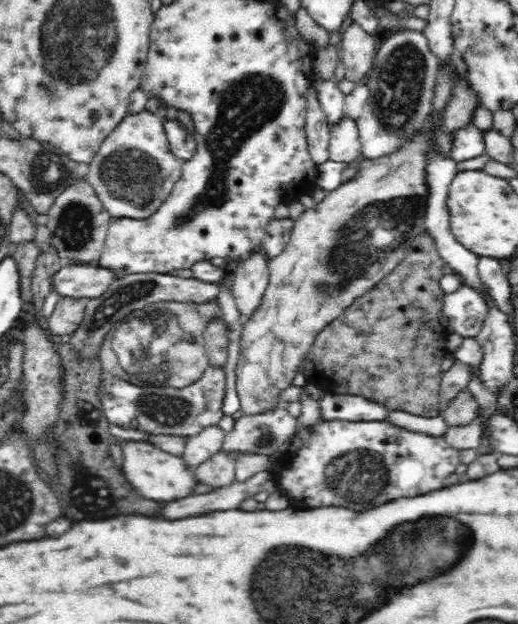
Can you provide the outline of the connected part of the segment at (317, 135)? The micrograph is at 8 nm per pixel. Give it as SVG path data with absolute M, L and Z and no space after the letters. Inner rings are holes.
M311 90L309 103L307 103L307 121L305 125L309 153L318 164L329 161L329 143L331 124L319 107L316 93Z

